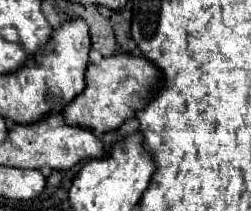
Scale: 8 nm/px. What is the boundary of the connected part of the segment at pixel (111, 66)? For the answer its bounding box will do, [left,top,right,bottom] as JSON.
[62,55,160,135]

